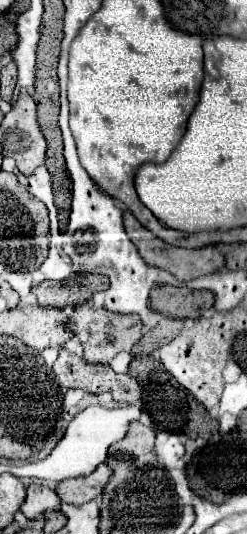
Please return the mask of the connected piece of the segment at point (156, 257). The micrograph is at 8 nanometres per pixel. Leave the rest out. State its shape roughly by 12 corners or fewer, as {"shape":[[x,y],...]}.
{"shape":[[124,213],[130,241],[152,267],[190,281],[224,267],[216,247],[172,247]]}

